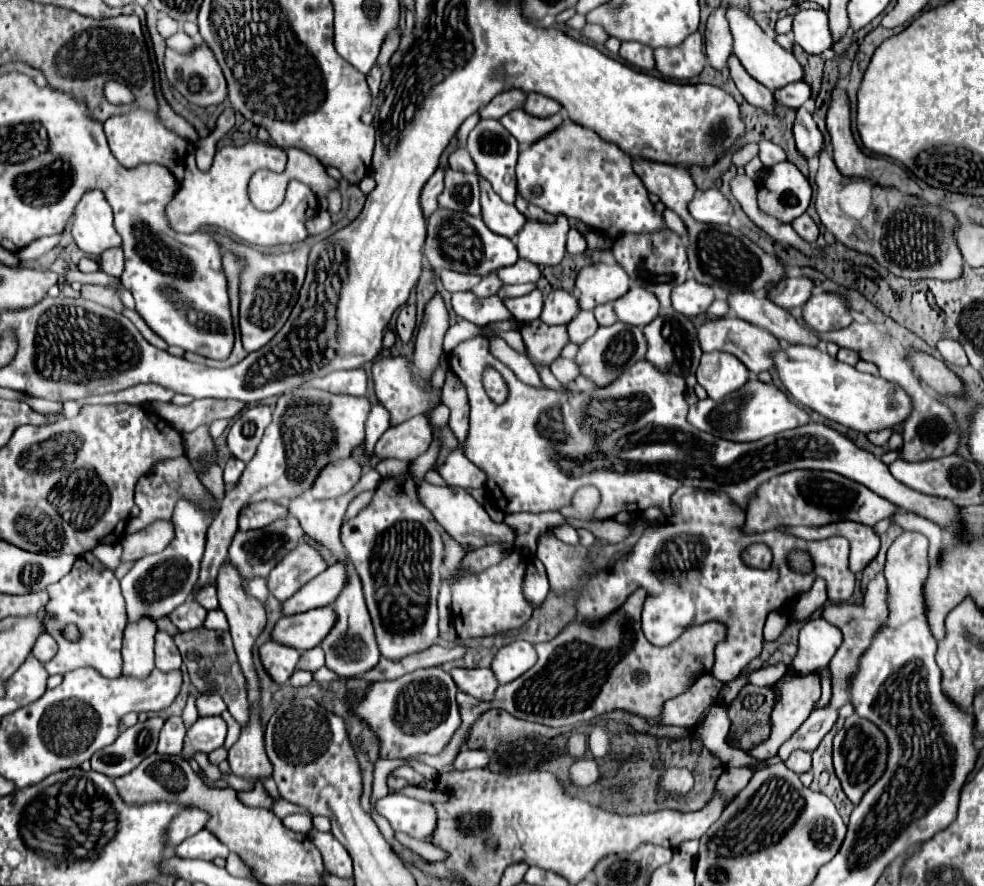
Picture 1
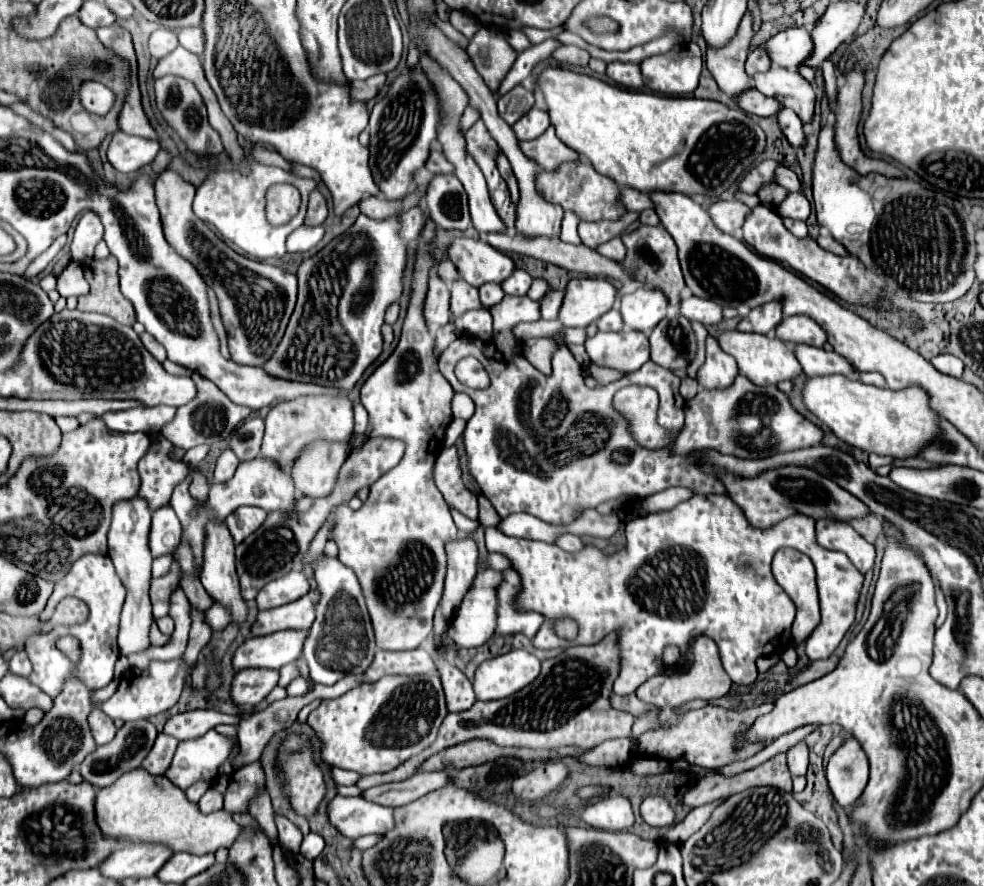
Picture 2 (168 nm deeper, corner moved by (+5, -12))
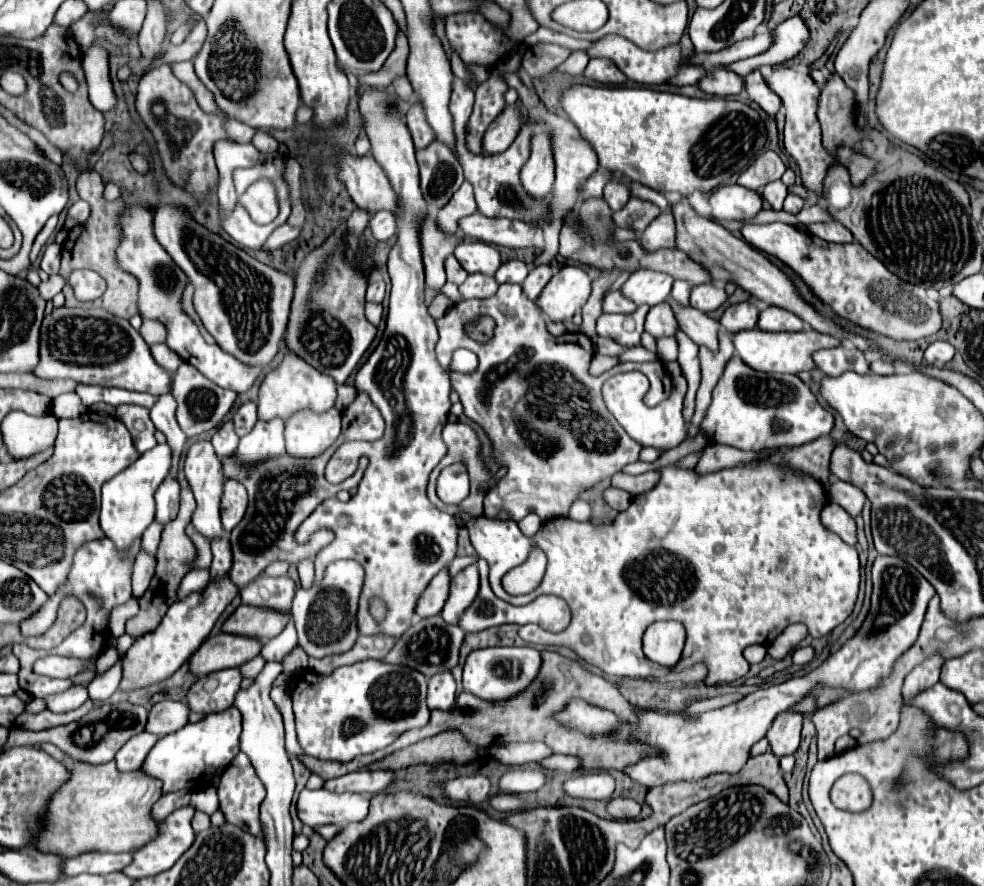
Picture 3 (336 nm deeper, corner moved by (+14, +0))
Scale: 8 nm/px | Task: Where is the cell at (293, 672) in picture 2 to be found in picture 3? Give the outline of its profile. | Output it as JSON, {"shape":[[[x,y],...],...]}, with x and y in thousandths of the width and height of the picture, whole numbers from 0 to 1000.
{"shape":[[[259,740],[257,745],[245,749],[245,752],[243,752],[243,758],[245,758],[247,765],[259,765],[261,758],[265,758],[267,752],[269,752],[269,745],[267,745],[265,740]]]}

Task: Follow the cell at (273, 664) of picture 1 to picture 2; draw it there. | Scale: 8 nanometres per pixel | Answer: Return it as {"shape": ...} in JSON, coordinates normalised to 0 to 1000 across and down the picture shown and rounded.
{"shape":[[[248,754],[238,763],[236,790],[242,797],[262,797],[283,774],[283,756]]]}

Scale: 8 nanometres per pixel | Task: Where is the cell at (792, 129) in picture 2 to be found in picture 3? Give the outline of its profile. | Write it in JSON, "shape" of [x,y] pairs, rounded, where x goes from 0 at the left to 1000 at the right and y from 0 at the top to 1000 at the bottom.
{"shape":[[[767,79],[763,84],[757,86],[757,95],[755,95],[755,102],[759,104],[759,108],[769,115],[782,131],[788,131],[794,122],[794,113],[792,108],[782,99],[782,95],[775,90],[773,81]]]}

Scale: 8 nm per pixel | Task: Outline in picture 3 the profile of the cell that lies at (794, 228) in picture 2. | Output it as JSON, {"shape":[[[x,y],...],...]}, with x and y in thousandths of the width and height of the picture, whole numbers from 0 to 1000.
{"shape":[[[788,203],[788,205],[782,205],[775,214],[775,223],[784,230],[786,237],[794,237],[796,235],[796,226],[800,221],[800,210],[794,205],[794,203]]]}

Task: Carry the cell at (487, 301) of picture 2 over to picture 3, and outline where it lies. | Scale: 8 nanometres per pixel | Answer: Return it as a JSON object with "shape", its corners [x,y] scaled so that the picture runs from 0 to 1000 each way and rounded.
{"shape":[[[477,309],[477,314],[466,323],[468,336],[499,336],[505,330],[507,321],[499,312]]]}

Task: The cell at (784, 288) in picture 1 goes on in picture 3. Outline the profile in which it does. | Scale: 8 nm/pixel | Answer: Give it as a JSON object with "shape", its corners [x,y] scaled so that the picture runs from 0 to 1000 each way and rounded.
{"shape":[[[753,341],[747,345],[741,345],[735,357],[733,357],[733,368],[743,375],[755,375],[755,372],[763,372],[769,368],[769,359],[771,359],[771,350],[763,343],[763,341]]]}

